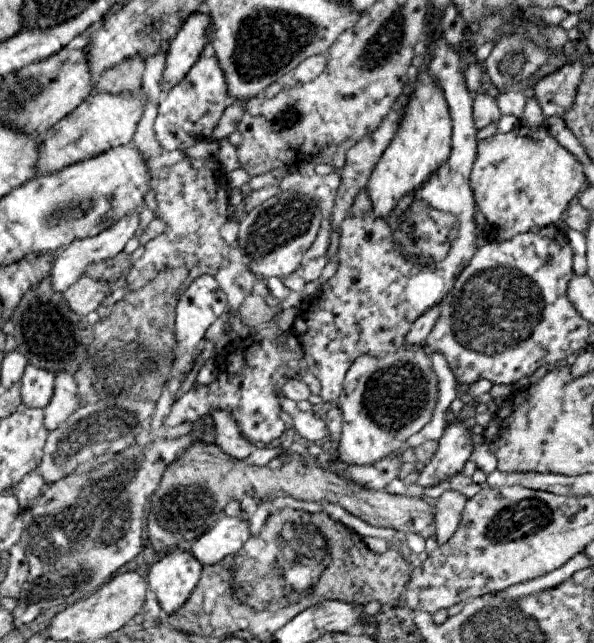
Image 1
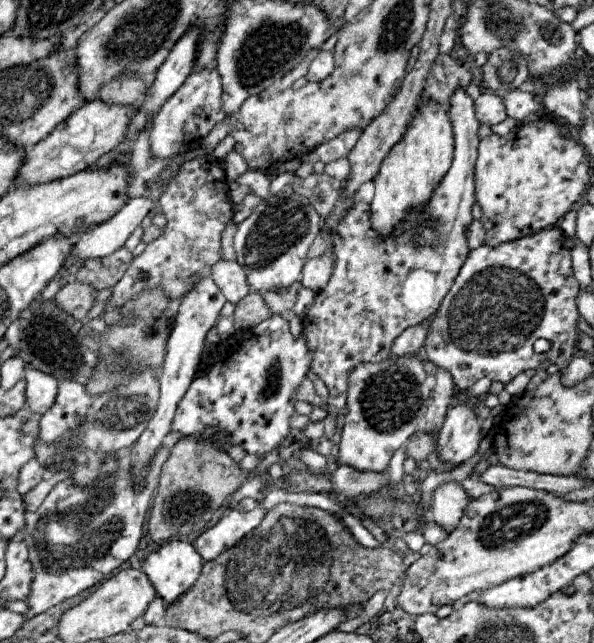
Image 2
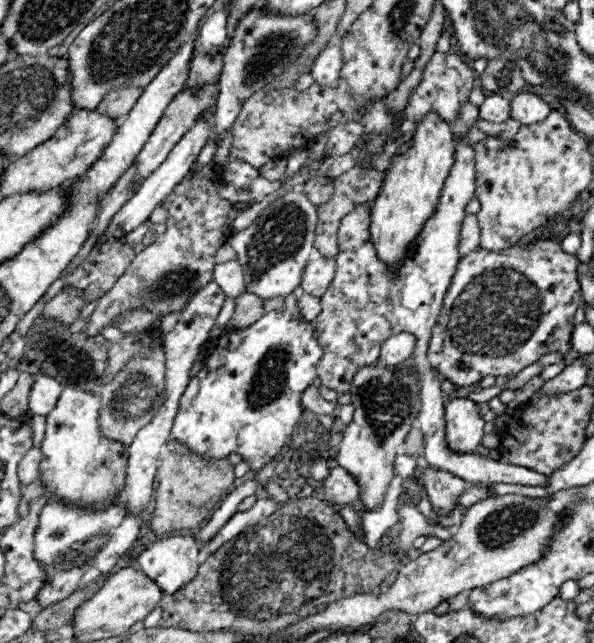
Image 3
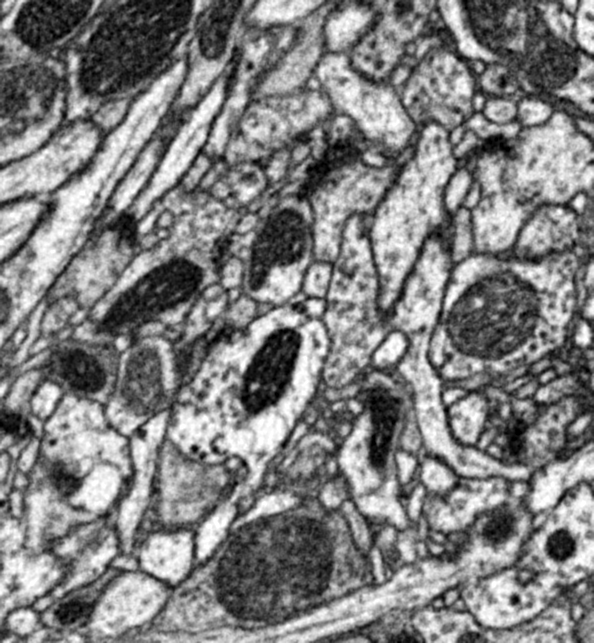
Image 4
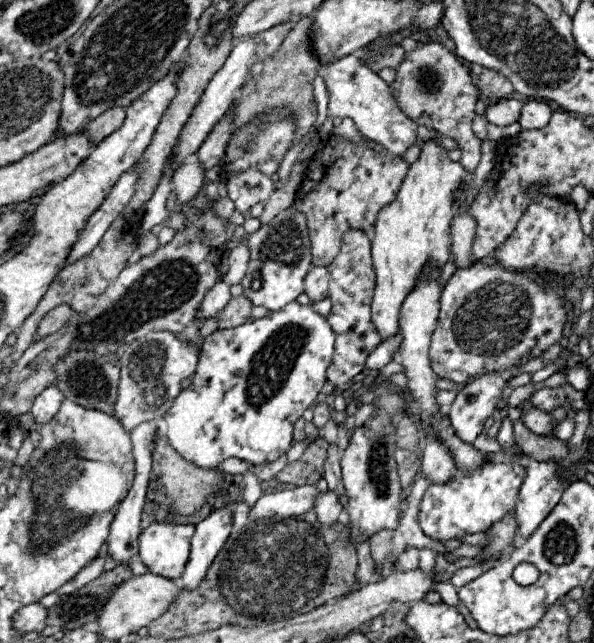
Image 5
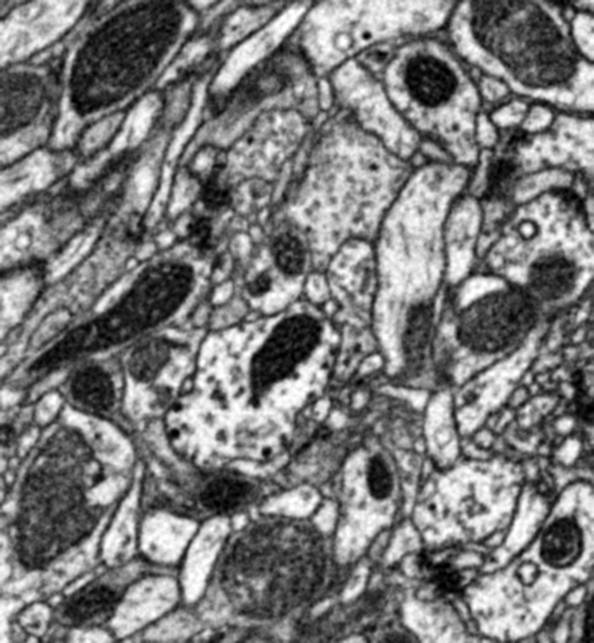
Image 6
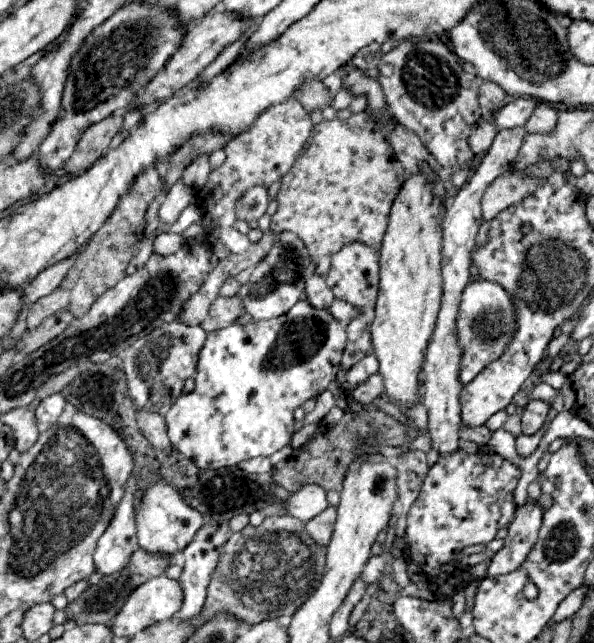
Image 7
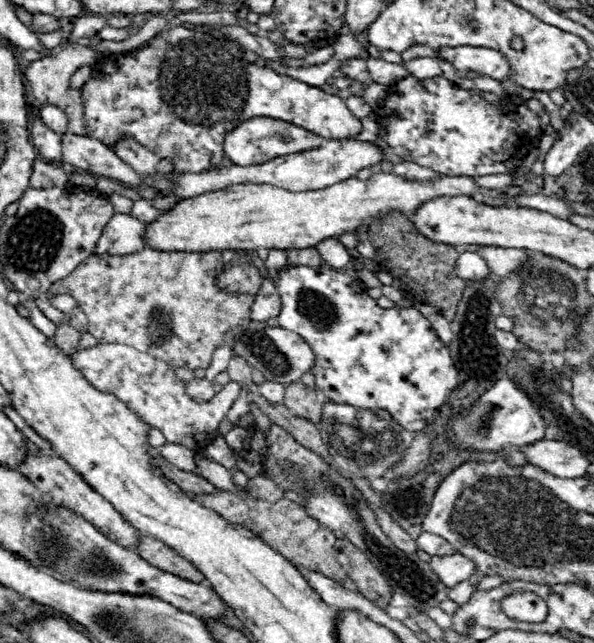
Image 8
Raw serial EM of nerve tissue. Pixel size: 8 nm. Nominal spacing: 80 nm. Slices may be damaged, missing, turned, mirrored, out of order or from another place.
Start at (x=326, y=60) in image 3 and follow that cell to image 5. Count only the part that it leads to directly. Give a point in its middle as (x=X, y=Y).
(x=356, y=92)

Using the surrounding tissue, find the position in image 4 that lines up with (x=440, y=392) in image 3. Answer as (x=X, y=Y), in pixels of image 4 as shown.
(x=440, y=392)

